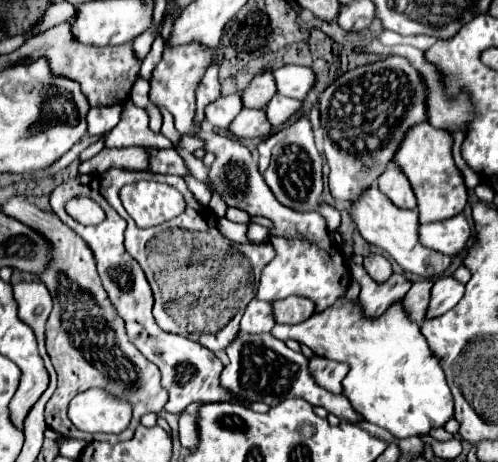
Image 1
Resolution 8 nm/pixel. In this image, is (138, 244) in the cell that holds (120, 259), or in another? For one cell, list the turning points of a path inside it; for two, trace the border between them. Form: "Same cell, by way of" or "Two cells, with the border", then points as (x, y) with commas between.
Two cells, with the border (107, 200), (110, 206), (116, 212), (121, 213), (126, 219), (127, 228), (124, 240), (126, 252), (142, 267), (150, 283), (155, 302)

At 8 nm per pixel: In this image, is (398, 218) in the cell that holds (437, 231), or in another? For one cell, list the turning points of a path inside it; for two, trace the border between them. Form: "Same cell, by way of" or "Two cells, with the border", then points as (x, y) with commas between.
Two cells, with the border (421, 224), (419, 229), (421, 243), (426, 245), (426, 248), (437, 250), (442, 254), (452, 257)

